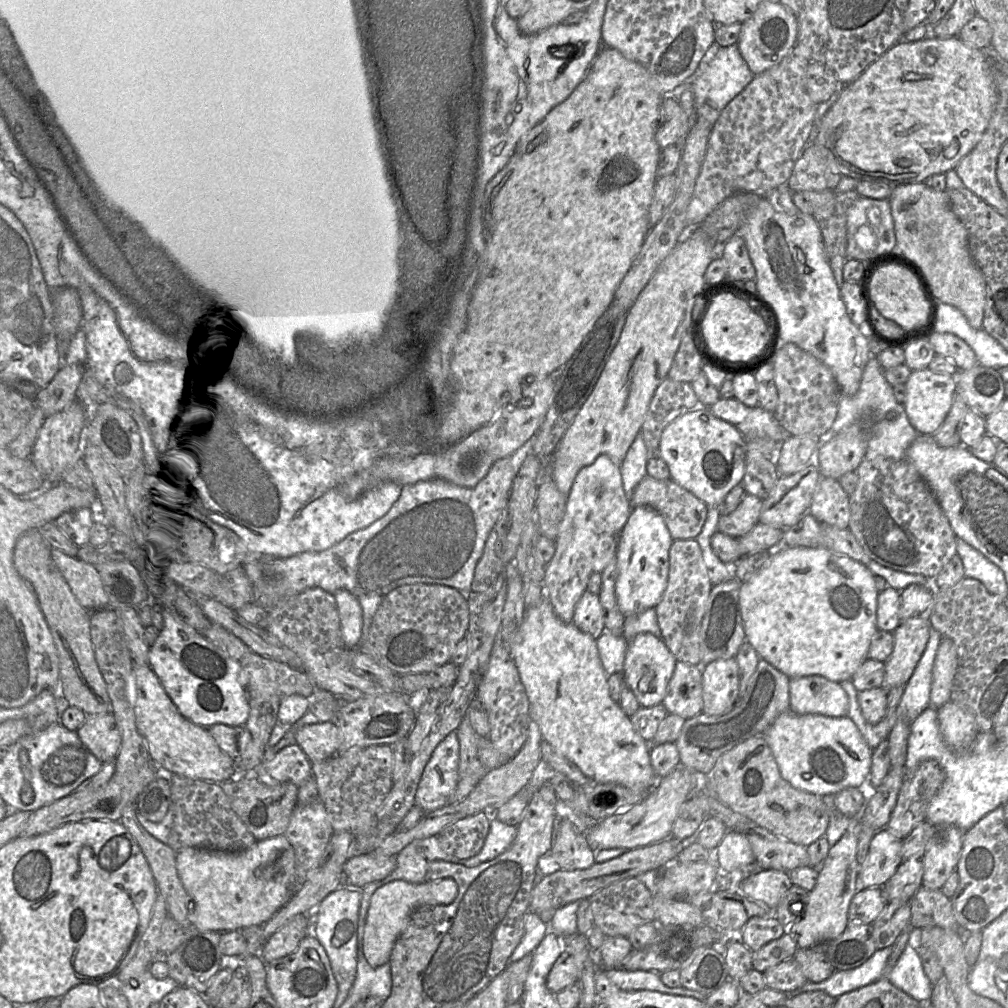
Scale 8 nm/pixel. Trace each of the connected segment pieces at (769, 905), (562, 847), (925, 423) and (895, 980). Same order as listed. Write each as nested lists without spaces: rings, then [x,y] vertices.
[[[758,869],[744,877],[738,886],[738,892],[767,909],[772,909],[792,885],[788,872]]]
[[[560,817],[556,822],[550,854],[559,866],[558,870],[582,870],[596,863],[594,859],[595,851],[589,847],[584,834],[577,831],[567,817]]]
[[[929,368],[912,371],[906,385],[904,408],[919,435],[933,436],[943,424],[957,393],[956,376],[940,374]]]
[[[907,945],[896,965],[888,974],[889,981],[921,1003],[929,1003],[933,984],[926,976],[920,954],[916,948]]]

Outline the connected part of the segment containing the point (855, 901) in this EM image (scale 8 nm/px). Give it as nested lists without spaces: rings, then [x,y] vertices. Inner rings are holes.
[[[883,887],[859,890],[852,898],[848,919],[852,923],[872,924],[884,911],[888,900]]]

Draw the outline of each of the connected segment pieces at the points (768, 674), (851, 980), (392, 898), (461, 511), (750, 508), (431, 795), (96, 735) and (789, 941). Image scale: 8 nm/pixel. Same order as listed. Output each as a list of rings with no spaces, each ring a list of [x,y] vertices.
[[[764,659],[750,677],[746,689],[726,714],[713,716],[700,713],[686,719],[675,741],[680,766],[691,771],[709,773],[723,753],[757,735],[764,735],[781,714],[790,711],[790,678]]]
[[[891,947],[877,950],[859,967],[849,970],[836,970],[824,981],[807,981],[795,990],[781,992],[783,992],[787,998],[791,998],[801,993],[819,990],[837,998],[845,993],[872,984],[882,978],[890,955]]]
[[[452,878],[420,884],[396,880],[377,889],[370,900],[363,937],[363,952],[369,965],[376,968],[389,962],[393,946],[405,930],[415,908],[423,904],[448,905],[455,900],[457,894],[458,886]]]
[[[505,457],[494,462],[487,475],[473,488],[441,479],[402,486],[398,500],[383,517],[368,527],[351,533],[324,551],[303,552],[287,558],[247,553],[243,567],[253,587],[253,604],[269,611],[283,600],[306,589],[319,588],[330,594],[345,589],[352,593],[361,605],[361,643],[366,643],[379,604],[386,594],[397,587],[410,584],[439,584],[467,594],[471,589],[474,572],[487,538],[503,509],[508,505],[510,490],[517,472],[511,458]]]
[[[745,494],[738,507],[728,515],[720,515],[718,530],[735,538],[746,535],[759,522],[763,500]]]
[[[456,730],[435,748],[419,782],[415,804],[425,813],[448,804],[459,781],[459,741]]]
[[[111,712],[87,716],[76,733],[83,745],[103,764],[115,760],[121,734]]]
[[[785,932],[758,950],[752,951],[752,968],[763,973],[768,968],[792,957],[798,949],[795,939]]]

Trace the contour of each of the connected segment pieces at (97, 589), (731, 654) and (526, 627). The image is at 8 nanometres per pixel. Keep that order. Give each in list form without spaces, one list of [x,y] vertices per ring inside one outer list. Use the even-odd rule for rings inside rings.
[[[51,548],[51,558],[79,604],[87,611],[108,607],[108,598],[96,567]]]
[[[734,577],[711,588],[700,627],[702,666],[718,659],[734,658],[746,641],[739,604],[740,584],[741,582]]]
[[[543,600],[526,608],[523,622],[511,639],[510,654],[528,696],[530,717],[538,724],[545,741],[576,764],[593,782],[618,783],[634,791],[653,789],[658,777],[650,762],[651,744],[636,732],[630,717],[611,698],[608,675],[594,637],[573,623],[560,620],[550,602]]]

